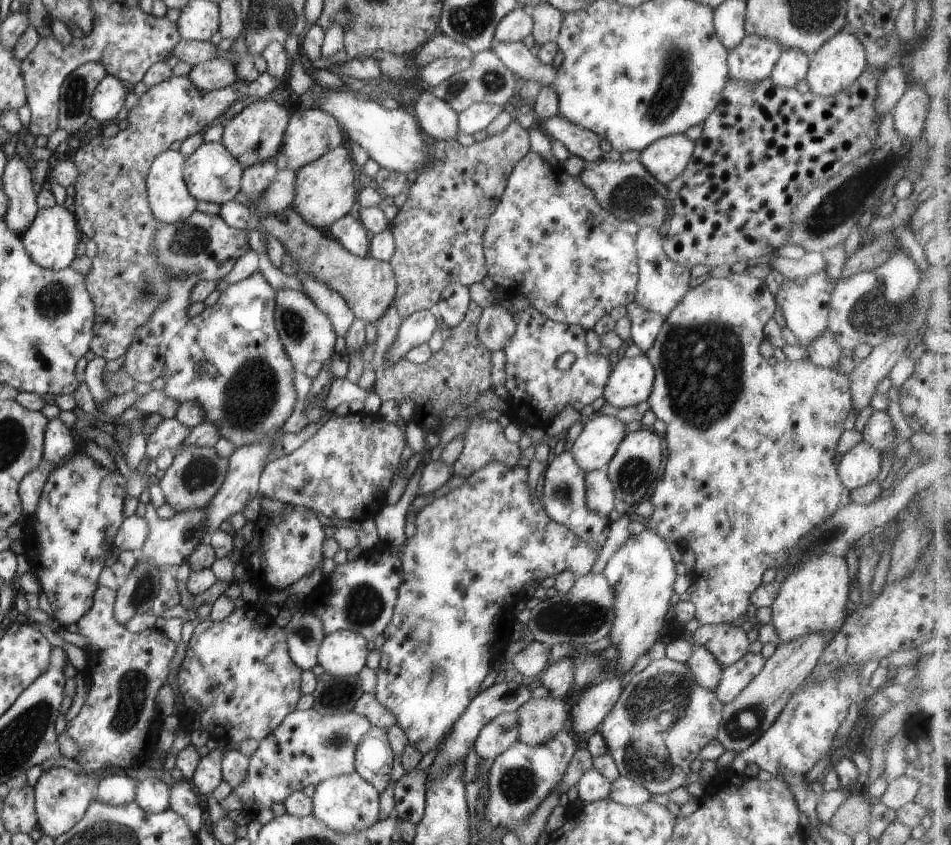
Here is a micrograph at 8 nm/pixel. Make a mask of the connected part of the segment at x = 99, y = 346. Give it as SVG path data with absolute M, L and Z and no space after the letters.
M172 75L168 80L148 87L146 92L138 98L134 108L128 112L128 128L124 128L112 138L104 137L95 132L86 146L80 146L74 151L70 160L78 168L78 176L74 182L76 190L75 203L72 212L75 213L78 228L92 239L98 248L96 256L91 258L92 268L88 276L84 277L86 290L90 292L95 306L93 337L90 350L96 357L104 360L116 360L130 348L134 332L154 314L154 310L166 300L170 294L168 288L168 270L156 262L156 250L152 240L156 232L162 228L162 223L150 210L146 177L150 172L152 162L158 154L168 150L175 140L186 140L193 134L204 132L214 120L220 118L228 107L236 101L245 100L250 92L250 84L237 80L224 88L204 92L196 88L188 76L176 77Z

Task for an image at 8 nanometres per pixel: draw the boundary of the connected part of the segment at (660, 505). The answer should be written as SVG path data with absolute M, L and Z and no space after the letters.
M731 272L723 278L711 277L702 284L689 288L680 304L665 318L654 344L645 352L656 373L647 402L650 405L649 409L666 424L665 440L668 450L664 474L654 483L656 489L650 498L654 504L654 512L645 524L658 536L682 546L684 551L694 552L696 564L692 573L692 583L695 589L690 601L695 606L695 618L699 620L700 625L732 623L746 613L751 604L750 596L762 584L764 572L768 568L782 568L788 558L788 551L804 534L814 530L840 506L851 501L849 490L842 484L837 468L832 462L836 454L836 445L845 431L844 420L848 418L850 411L853 411L850 378L835 370L816 366L810 360L786 361L785 364L778 363L774 367L768 364L768 359L760 355L758 348L765 339L764 326L774 316L775 310L774 295L760 279L748 276L745 272Z

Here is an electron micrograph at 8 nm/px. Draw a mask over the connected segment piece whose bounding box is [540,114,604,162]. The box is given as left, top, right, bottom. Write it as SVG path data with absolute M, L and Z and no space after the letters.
M559 114L554 118L541 121L542 128L554 141L562 142L573 156L579 156L584 161L602 161L603 151L600 148L601 138L591 130L570 124L562 120Z

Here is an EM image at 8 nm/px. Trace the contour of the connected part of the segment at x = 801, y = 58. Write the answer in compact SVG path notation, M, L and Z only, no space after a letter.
M785 48L776 61L770 77L772 82L780 88L792 88L806 78L809 62L812 55L798 50L798 48Z

